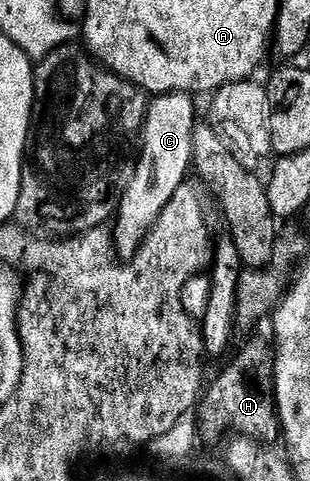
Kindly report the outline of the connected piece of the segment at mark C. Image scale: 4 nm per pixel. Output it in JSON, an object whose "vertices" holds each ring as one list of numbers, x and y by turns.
{"vertices":[[160,94,147,107,138,173,118,204,116,221,112,226,114,248,123,260,129,260,137,254,172,196,176,196,176,192,187,185,186,177,192,174,192,136,196,125,193,101,195,99,190,94]]}

